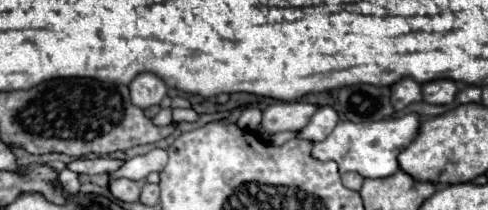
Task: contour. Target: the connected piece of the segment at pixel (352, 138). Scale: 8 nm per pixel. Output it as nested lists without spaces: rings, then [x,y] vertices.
[[[405,114],[401,118],[387,118],[381,122],[339,122],[335,130],[323,140],[313,144],[313,156],[321,162],[335,160],[339,172],[359,172],[363,178],[387,178],[399,172],[397,156],[405,150],[417,136],[421,126],[419,114]]]

